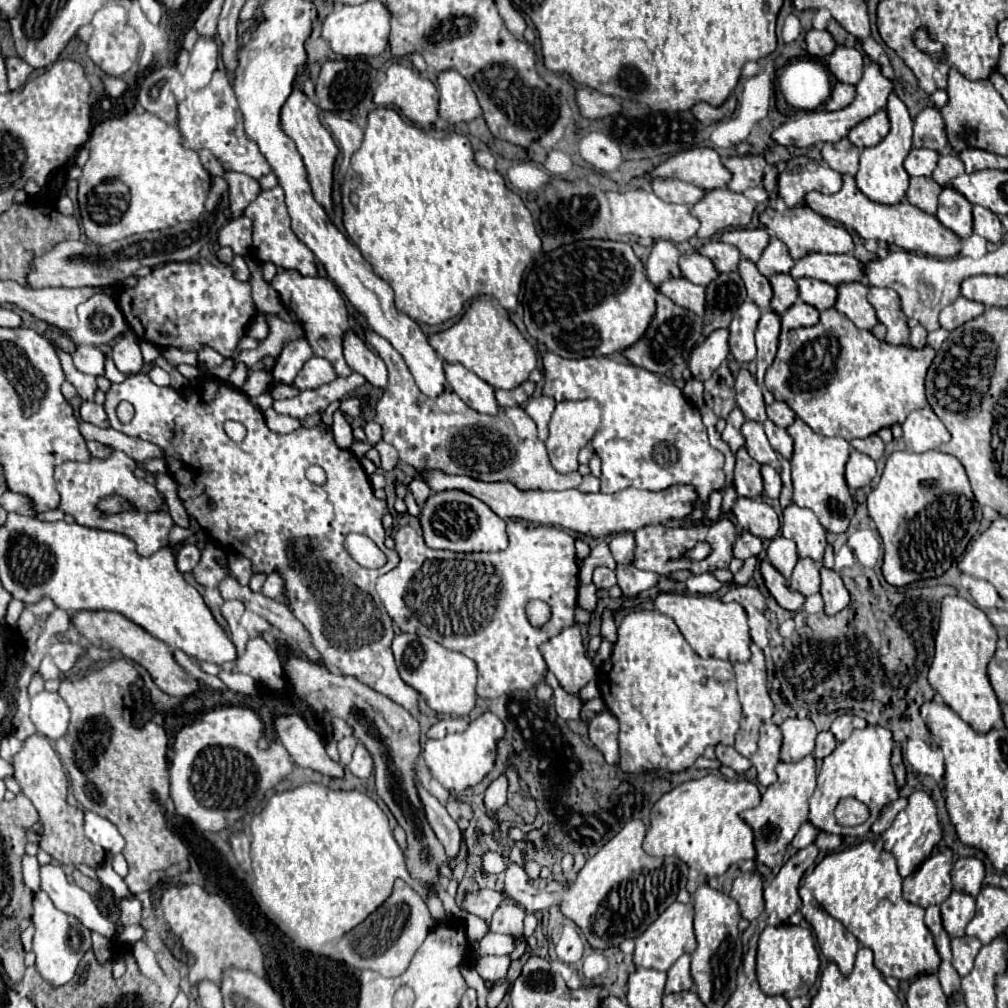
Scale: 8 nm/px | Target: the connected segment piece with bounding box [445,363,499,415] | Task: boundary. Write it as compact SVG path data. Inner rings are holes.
M455 363L455 365L445 365L445 375L447 375L447 383L451 385L451 389L471 409L485 413L485 415L495 415L495 411L499 411L493 387L485 383L483 379L479 379L473 371Z

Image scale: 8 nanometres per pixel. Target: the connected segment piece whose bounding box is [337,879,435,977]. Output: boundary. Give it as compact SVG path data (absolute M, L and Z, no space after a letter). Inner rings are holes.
M397 879L391 897L361 925L349 931L337 943L337 949L343 955L343 961L351 967L371 969L385 977L397 977L409 967L415 951L421 947L421 943L425 941L425 937L431 933L433 927L435 927L435 921L425 901L421 899L421 895L405 881Z

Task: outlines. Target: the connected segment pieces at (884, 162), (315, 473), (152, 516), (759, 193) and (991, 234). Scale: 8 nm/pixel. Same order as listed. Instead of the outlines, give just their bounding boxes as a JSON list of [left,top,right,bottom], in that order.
[[855,93,913,203],[305,465,327,485],[55,451,173,557],[743,187,769,205],[973,205,1003,243]]

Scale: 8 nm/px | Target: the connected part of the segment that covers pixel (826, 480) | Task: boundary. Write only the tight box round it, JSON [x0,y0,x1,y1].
[787,419,855,533]

